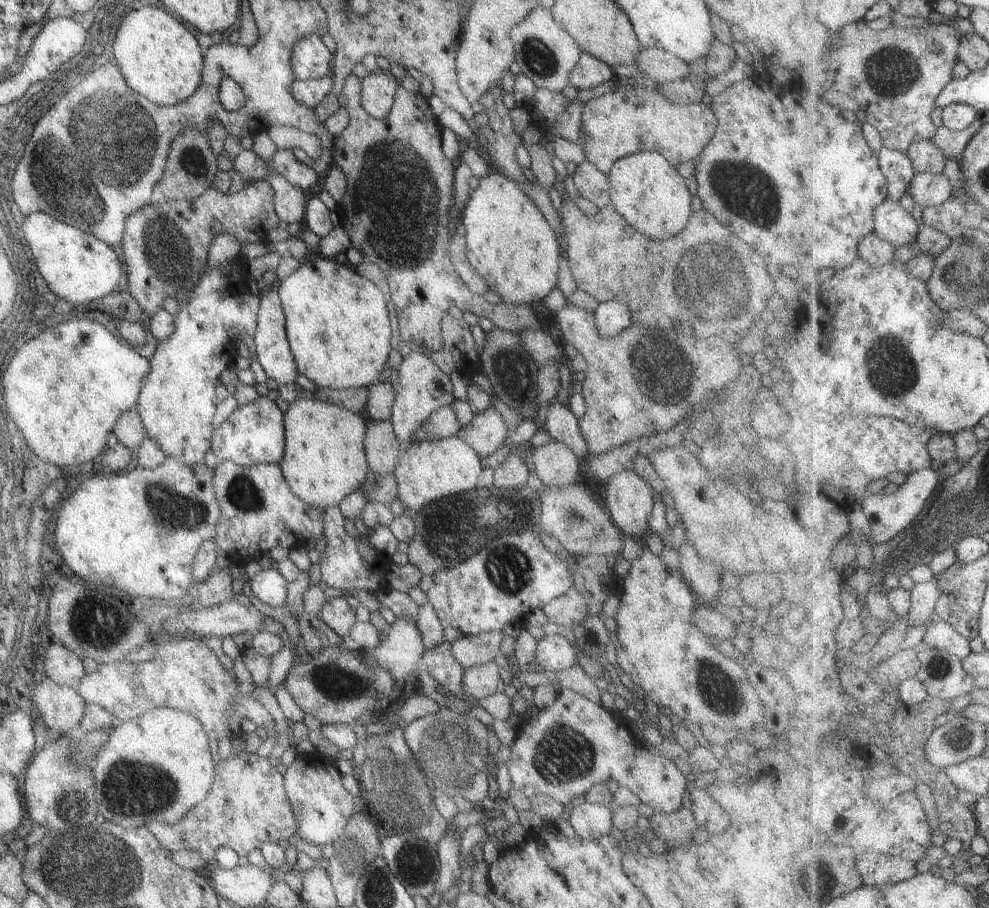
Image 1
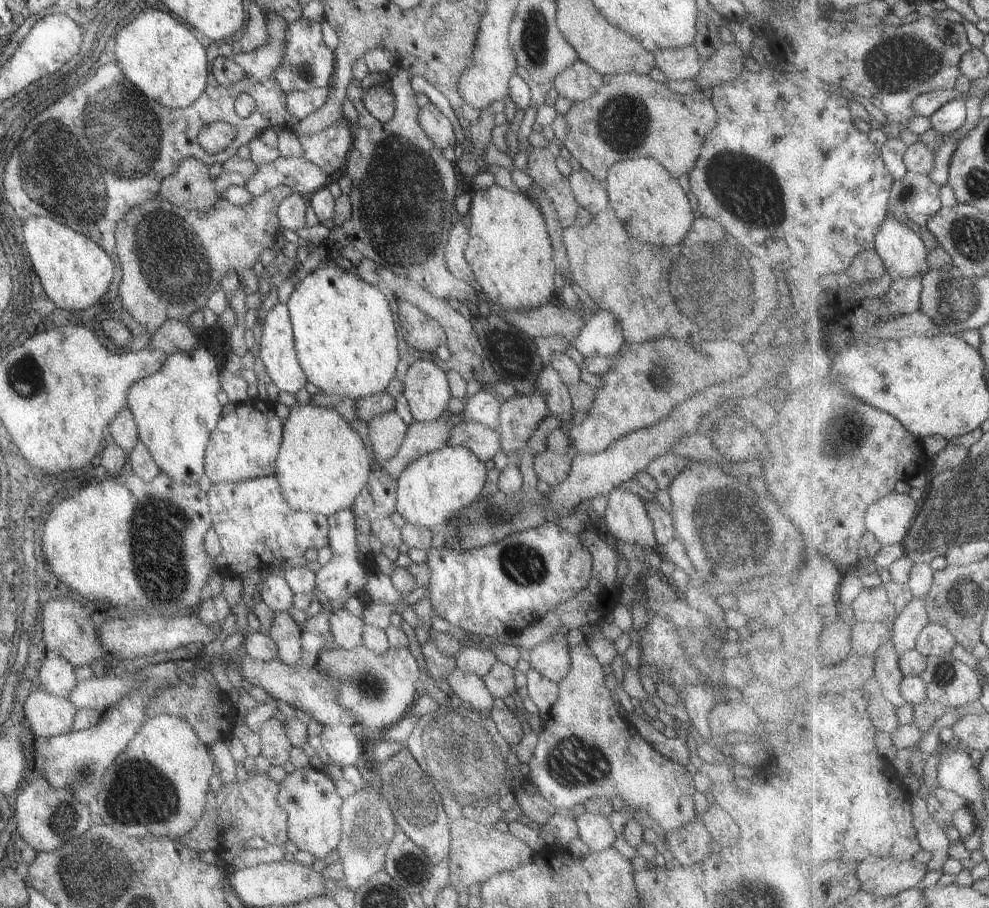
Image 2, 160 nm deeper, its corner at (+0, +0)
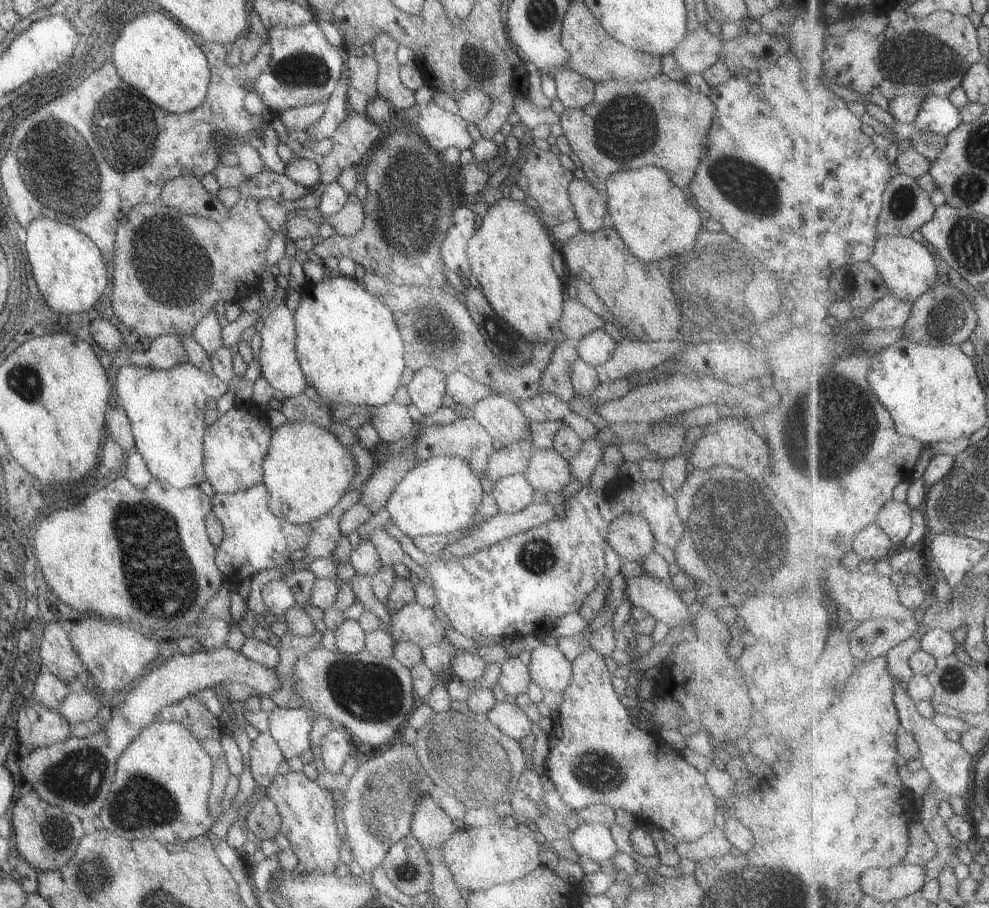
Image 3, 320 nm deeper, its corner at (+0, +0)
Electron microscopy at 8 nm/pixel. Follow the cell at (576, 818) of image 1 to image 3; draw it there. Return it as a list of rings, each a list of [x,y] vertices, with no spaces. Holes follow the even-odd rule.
[[[580,822],[568,840],[579,857],[594,863],[609,861],[616,854],[617,848],[605,824]]]

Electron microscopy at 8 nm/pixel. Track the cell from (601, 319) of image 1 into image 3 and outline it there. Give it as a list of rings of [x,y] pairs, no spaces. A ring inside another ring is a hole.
[[[597,329],[583,335],[575,343],[575,348],[579,359],[589,366],[596,367],[609,360],[616,344],[603,329]]]

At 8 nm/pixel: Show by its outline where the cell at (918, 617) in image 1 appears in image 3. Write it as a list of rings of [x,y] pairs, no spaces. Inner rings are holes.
[[[912,636],[890,649],[886,654],[891,676],[905,690],[910,685],[912,676],[916,674],[911,668],[910,658],[919,650],[921,650],[919,636]]]

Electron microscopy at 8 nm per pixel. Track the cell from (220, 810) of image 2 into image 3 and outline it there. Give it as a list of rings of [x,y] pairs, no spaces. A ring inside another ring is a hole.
[[[267,796],[259,799],[246,814],[247,828],[255,839],[269,838],[279,833],[281,819],[273,801]]]

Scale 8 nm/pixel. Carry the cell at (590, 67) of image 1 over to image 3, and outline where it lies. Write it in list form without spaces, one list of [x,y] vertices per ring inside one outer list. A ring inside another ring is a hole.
[[[561,69],[553,71],[556,96],[565,109],[585,108],[593,98],[594,84],[576,72]]]

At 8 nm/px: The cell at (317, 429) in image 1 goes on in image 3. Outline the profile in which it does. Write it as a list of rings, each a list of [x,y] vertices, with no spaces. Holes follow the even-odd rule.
[[[286,421],[273,429],[268,449],[261,461],[261,484],[266,490],[269,512],[294,525],[311,524],[321,515],[327,514],[346,489],[350,488],[348,484],[354,475],[354,464],[346,450],[327,428],[309,421]]]

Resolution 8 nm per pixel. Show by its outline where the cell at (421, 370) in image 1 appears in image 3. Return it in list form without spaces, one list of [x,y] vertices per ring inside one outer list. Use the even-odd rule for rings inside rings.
[[[421,367],[414,371],[406,386],[410,403],[421,412],[428,415],[435,412],[443,402],[444,374],[431,367]]]

